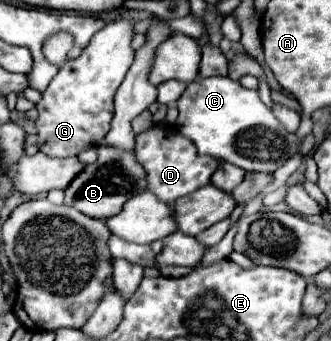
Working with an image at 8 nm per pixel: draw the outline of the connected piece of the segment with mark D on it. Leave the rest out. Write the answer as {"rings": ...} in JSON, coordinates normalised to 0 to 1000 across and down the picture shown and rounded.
{"rings":[[[471,364],[411,399],[411,469],[441,499],[441,557],[502,598],[520,598],[520,587],[634,540],[634,516],[665,487],[659,463],[604,457],[580,411],[550,399],[538,375]]]}

